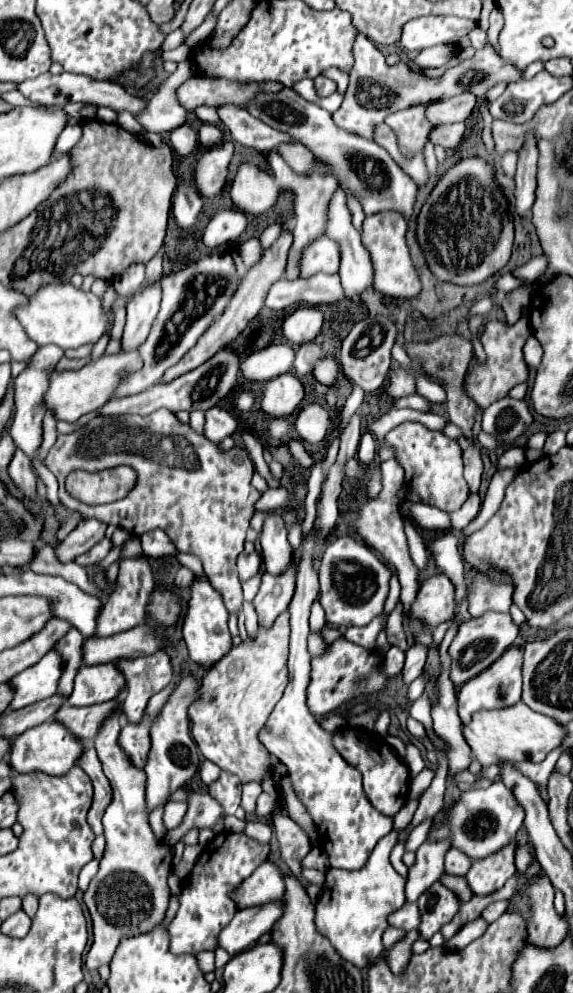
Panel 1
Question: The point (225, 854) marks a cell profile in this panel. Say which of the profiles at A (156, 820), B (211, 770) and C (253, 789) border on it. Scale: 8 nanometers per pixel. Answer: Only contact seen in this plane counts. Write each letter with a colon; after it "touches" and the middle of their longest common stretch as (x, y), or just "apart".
A: apart
B: apart
C: apart

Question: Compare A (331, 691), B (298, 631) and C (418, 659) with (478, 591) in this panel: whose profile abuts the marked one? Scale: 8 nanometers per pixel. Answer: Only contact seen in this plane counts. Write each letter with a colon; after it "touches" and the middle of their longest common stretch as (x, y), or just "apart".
A: apart
B: apart
C: apart

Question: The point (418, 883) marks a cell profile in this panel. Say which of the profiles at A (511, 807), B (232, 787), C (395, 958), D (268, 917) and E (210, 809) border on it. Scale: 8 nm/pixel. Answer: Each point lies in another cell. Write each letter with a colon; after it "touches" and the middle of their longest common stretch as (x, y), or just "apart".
A: touches (440, 841)
B: apart
C: apart
D: apart
E: apart

